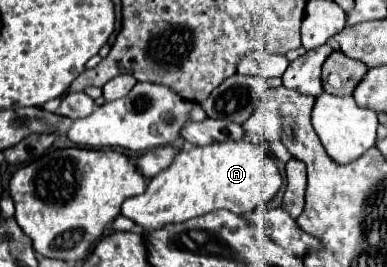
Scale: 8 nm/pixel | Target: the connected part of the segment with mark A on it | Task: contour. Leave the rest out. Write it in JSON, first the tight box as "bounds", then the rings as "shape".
{"bounds":[121,141,281,229],"shape":[[[223,141],[205,147],[191,147],[189,151],[181,149],[167,169],[149,179],[143,195],[123,201],[121,215],[135,221],[143,229],[159,229],[169,223],[183,223],[215,209],[227,209],[231,213],[245,215],[273,199],[279,187],[281,175],[265,145]]]}

